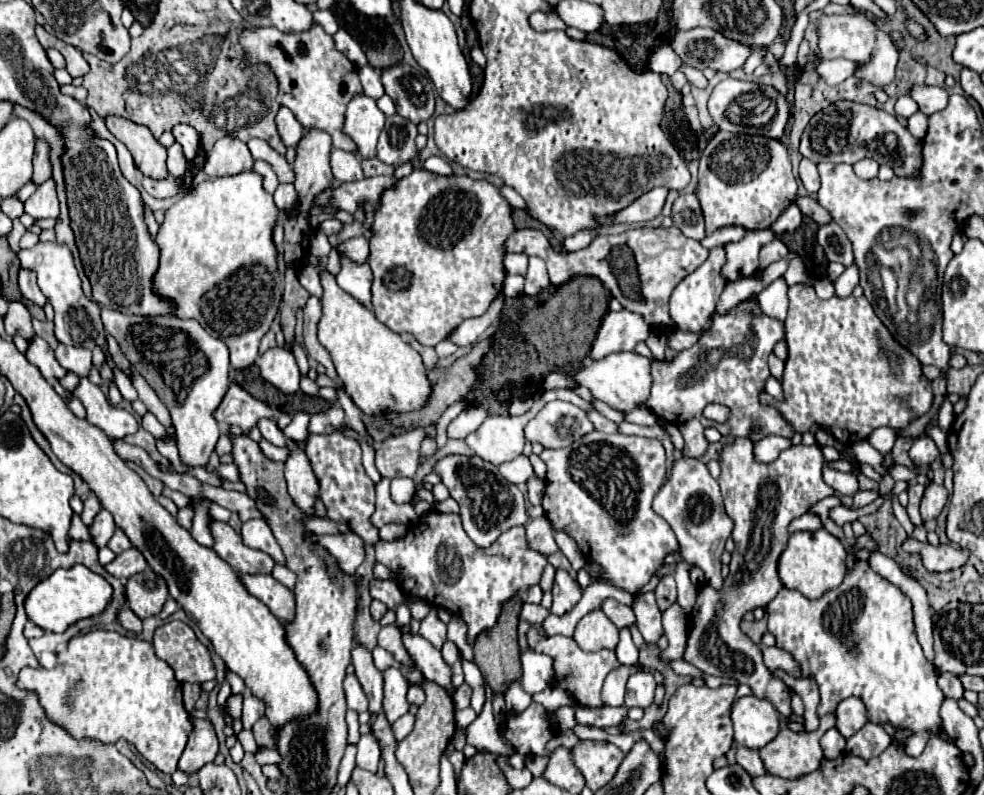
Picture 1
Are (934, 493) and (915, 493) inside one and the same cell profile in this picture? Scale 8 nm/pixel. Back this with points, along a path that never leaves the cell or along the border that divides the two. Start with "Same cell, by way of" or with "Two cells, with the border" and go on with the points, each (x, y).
Two cells, with the border (924, 521), (923, 518), (921, 518), (920, 508), (921, 500), (923, 500), (923, 494), (926, 487)

